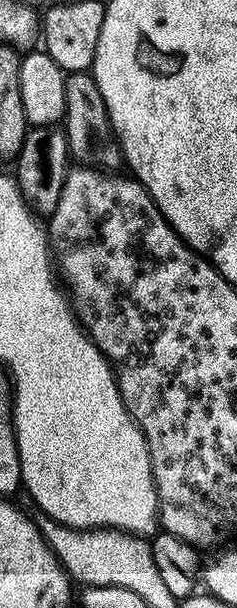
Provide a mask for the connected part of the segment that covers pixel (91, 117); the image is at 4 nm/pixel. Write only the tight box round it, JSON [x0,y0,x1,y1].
[61,72,124,171]

